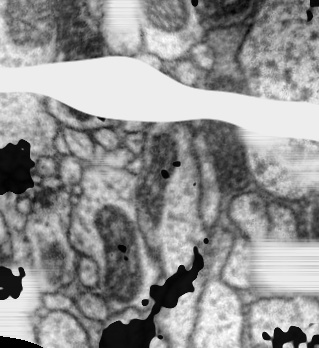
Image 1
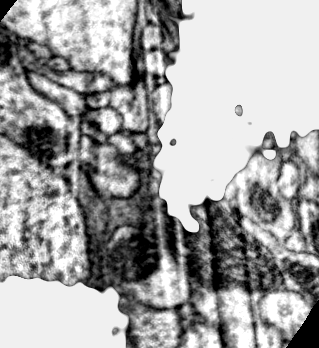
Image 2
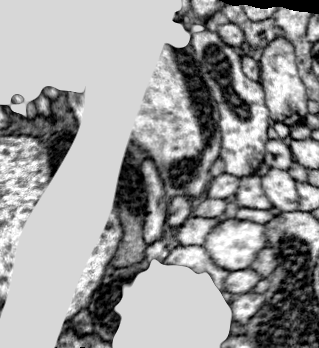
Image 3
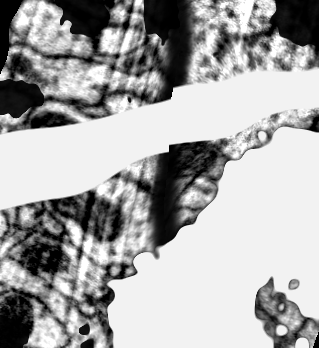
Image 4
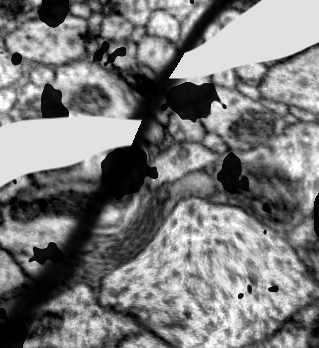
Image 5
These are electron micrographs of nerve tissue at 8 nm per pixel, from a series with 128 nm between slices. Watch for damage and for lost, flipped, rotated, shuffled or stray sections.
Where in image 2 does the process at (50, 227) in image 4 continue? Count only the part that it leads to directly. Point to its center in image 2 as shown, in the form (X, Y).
(288, 180)

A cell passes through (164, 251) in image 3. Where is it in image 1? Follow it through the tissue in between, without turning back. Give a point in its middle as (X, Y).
(202, 53)

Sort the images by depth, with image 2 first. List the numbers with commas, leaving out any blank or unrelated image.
2, 5, 3, 1, 4

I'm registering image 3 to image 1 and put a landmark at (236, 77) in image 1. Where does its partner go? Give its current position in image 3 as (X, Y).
(124, 226)

